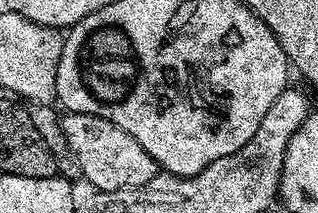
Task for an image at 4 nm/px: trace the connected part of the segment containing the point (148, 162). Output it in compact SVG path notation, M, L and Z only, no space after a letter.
M68 112L61 119L60 125L66 134L66 142L70 142L70 150L80 167L81 177L89 180L91 187L97 192L113 192L137 188L150 182L158 175L154 158L126 134L114 122L106 122L97 116L87 116L81 112Z

